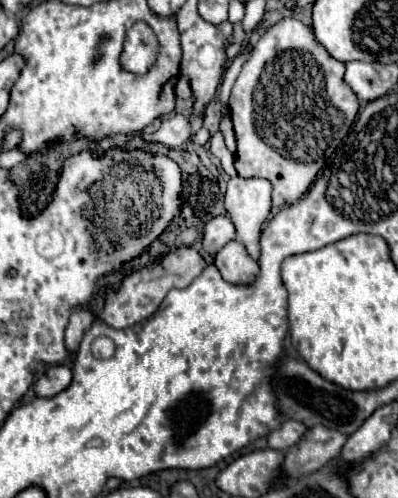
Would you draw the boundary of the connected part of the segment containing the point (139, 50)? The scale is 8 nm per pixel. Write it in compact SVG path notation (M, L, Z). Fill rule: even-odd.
M136 23L126 35L120 63L127 71L143 75L144 71L148 71L148 67L152 67L156 51L158 43L154 31L146 23Z

